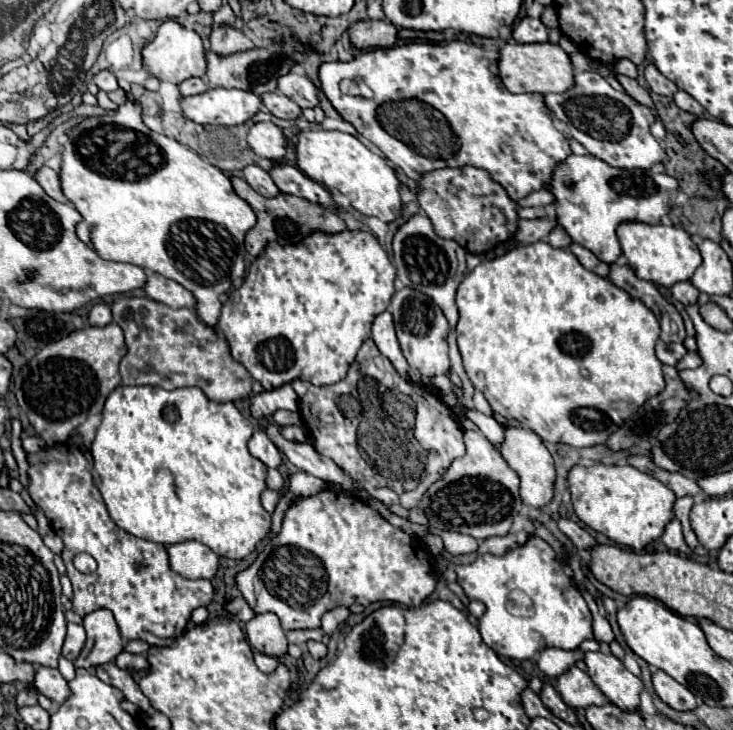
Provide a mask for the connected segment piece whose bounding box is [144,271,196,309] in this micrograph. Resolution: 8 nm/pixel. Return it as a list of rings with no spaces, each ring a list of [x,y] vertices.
[[[148,273],[150,281],[146,281],[146,295],[154,301],[160,301],[160,303],[166,303],[168,307],[188,307],[188,309],[194,309],[196,307],[196,299],[194,295],[184,289],[180,283],[172,281],[172,279],[166,279],[158,273]]]

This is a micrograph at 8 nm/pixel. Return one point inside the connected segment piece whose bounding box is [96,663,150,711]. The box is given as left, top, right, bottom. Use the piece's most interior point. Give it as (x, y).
(110, 674)

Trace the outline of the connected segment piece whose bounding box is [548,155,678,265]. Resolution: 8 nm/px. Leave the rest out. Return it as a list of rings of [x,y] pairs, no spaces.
[[[570,155],[554,171],[548,189],[556,197],[558,223],[566,229],[570,239],[590,249],[600,261],[612,265],[622,253],[616,227],[626,221],[640,221],[648,225],[660,223],[660,219],[670,213],[670,205],[674,207],[678,181],[666,173],[616,169],[592,155]]]

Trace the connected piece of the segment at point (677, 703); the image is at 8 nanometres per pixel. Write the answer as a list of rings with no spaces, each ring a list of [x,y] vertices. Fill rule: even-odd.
[[[658,669],[658,671],[652,673],[652,681],[654,681],[656,695],[666,705],[670,705],[672,709],[676,709],[676,711],[692,711],[696,707],[694,695],[684,685],[680,685],[676,679],[672,679],[668,673]]]

